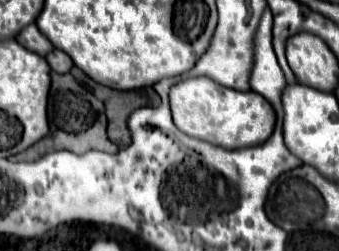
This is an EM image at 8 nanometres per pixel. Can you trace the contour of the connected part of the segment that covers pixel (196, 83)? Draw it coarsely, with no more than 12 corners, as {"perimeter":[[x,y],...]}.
{"perimeter":[[209,77],[175,83],[173,123],[241,149],[263,143],[275,111],[255,91]]}

